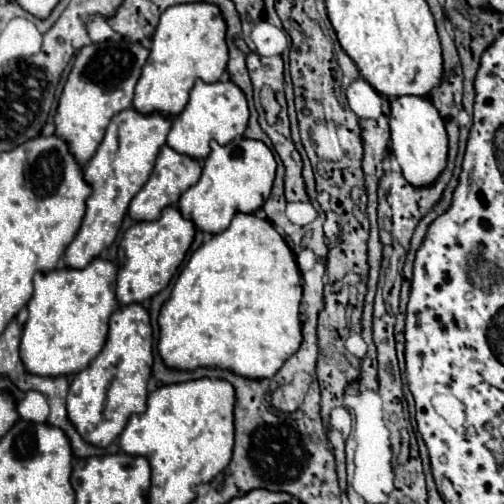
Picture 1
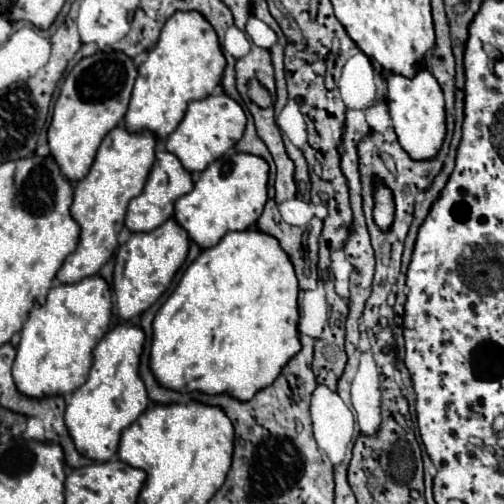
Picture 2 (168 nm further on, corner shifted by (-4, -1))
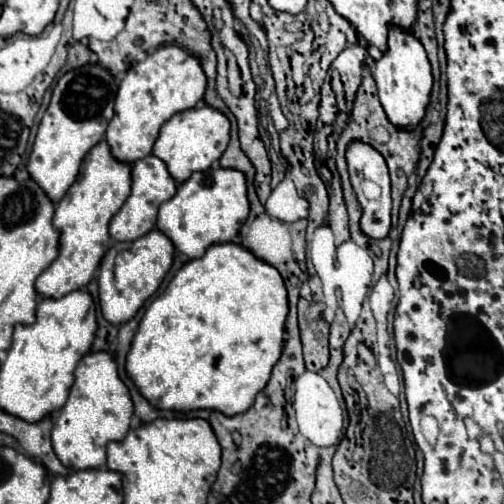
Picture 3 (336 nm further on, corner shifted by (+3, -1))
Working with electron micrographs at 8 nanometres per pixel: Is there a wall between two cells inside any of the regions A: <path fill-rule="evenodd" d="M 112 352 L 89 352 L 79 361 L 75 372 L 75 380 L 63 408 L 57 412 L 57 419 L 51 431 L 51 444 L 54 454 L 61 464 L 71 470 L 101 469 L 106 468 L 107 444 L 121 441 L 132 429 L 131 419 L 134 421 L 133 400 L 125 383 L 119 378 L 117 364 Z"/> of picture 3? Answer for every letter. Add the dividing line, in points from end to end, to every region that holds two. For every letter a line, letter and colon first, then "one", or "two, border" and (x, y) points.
A: one

